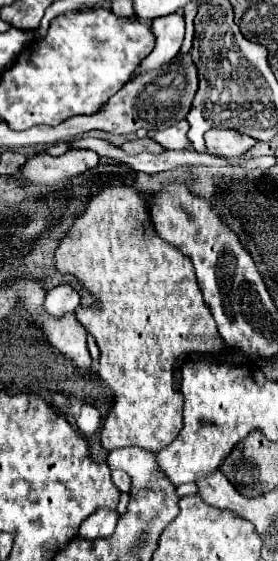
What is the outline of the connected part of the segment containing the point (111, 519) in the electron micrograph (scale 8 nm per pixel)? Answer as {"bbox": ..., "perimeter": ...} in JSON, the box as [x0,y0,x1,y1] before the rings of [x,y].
{"bbox":[79,509,117,539],"perimeter":[[[97,509],[85,523],[81,523],[79,535],[87,539],[99,539],[99,537],[109,537],[115,531],[117,525],[117,511],[115,509]]]}

